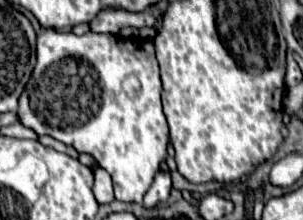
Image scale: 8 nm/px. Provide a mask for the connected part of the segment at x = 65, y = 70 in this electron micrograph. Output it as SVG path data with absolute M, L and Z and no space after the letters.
M43 30L37 38L37 64L19 98L17 116L23 126L35 130L39 136L47 134L77 152L89 152L95 162L111 174L115 198L121 202L143 202L171 146L167 118L161 108L161 76L155 46L143 38L123 40L113 34L87 32L75 36L69 32Z

